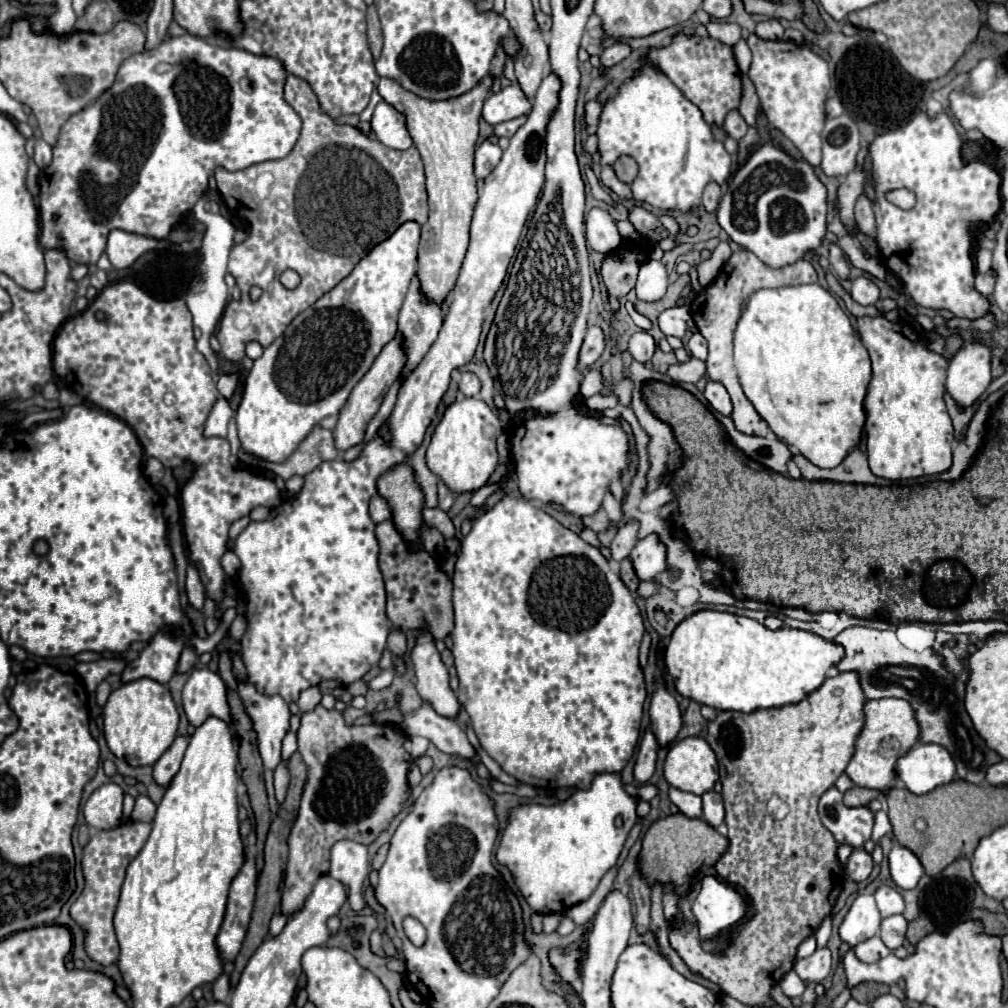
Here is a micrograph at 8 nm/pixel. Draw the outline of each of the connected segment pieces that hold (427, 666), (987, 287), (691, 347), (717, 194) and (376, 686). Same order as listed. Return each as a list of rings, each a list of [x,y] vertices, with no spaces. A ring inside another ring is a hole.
[[[427,628],[417,630],[415,646],[411,650],[411,662],[417,676],[419,696],[427,700],[437,714],[455,718],[459,712],[459,702],[453,690],[449,688],[447,668],[441,662],[433,634]]]
[[[991,268],[987,272],[977,272],[975,274],[975,288],[977,288],[977,292],[981,292],[985,296],[985,294],[993,292],[993,286],[995,286],[995,278],[993,278]]]
[[[695,332],[695,334],[691,336],[689,344],[687,344],[687,350],[689,350],[689,354],[691,354],[693,358],[705,360],[705,358],[707,358],[707,344],[705,344],[705,338],[703,338],[699,332]]]
[[[715,182],[707,184],[707,188],[703,192],[703,208],[707,212],[715,212],[719,206],[719,198],[721,198],[721,188]]]
[[[387,668],[387,670],[381,670],[381,674],[375,676],[375,678],[369,682],[369,686],[371,686],[373,690],[381,690],[381,688],[387,688],[387,686],[391,684],[391,680],[393,680],[393,670]]]

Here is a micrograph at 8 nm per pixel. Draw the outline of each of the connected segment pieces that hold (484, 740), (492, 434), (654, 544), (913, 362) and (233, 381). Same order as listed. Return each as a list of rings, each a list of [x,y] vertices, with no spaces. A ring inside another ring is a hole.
[[[505,494],[493,508],[483,512],[471,526],[471,532],[461,542],[461,552],[455,562],[453,574],[453,606],[455,606],[455,628],[453,628],[453,656],[455,668],[459,676],[459,702],[467,710],[473,730],[479,738],[481,748],[513,778],[521,784],[529,784],[535,788],[589,788],[591,780],[601,772],[621,772],[629,758],[633,756],[641,716],[643,702],[647,698],[643,670],[639,668],[639,644],[643,638],[643,618],[641,612],[621,582],[621,578],[609,568],[609,562],[603,554],[583,542],[579,534],[571,532],[547,512],[535,508],[521,496]]]
[[[459,398],[447,406],[441,422],[435,426],[431,444],[427,448],[427,466],[433,474],[441,476],[441,480],[453,492],[477,490],[489,480],[489,476],[497,468],[497,434],[501,434],[501,422],[483,400]]]
[[[657,534],[645,536],[633,548],[631,562],[633,562],[635,572],[641,580],[653,580],[659,572],[665,570],[665,564],[667,564],[665,544],[661,544]]]
[[[885,316],[859,318],[857,330],[873,368],[865,396],[865,436],[871,472],[887,480],[907,480],[949,470],[955,440],[943,400],[949,360],[929,350],[911,328],[889,322]]]
[[[233,372],[233,374],[221,374],[221,376],[219,376],[217,390],[219,390],[219,394],[221,394],[225,400],[231,400],[231,396],[233,396],[233,392],[235,392],[235,388],[237,388],[239,376],[241,376],[241,372]]]

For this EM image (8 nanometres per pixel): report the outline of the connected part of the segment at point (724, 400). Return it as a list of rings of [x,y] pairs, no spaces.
[[[709,380],[703,394],[705,394],[707,402],[709,402],[717,412],[721,412],[721,414],[725,414],[725,416],[731,414],[733,404],[731,404],[729,394],[725,392],[725,386],[723,386],[723,384],[717,384],[717,382],[711,382],[711,380]]]

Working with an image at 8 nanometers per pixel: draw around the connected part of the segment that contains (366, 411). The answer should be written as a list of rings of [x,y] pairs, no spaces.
[[[395,336],[389,344],[385,344],[385,348],[381,350],[381,354],[375,358],[371,370],[353,388],[347,404],[339,412],[339,420],[337,420],[337,426],[335,426],[335,446],[339,450],[349,450],[351,446],[355,446],[355,444],[359,444],[363,440],[365,426],[377,414],[377,410],[379,410],[379,406],[381,406],[387,390],[391,388],[391,384],[399,378],[401,370],[405,368],[405,362],[407,362],[407,354],[403,350],[403,340],[399,336]]]

